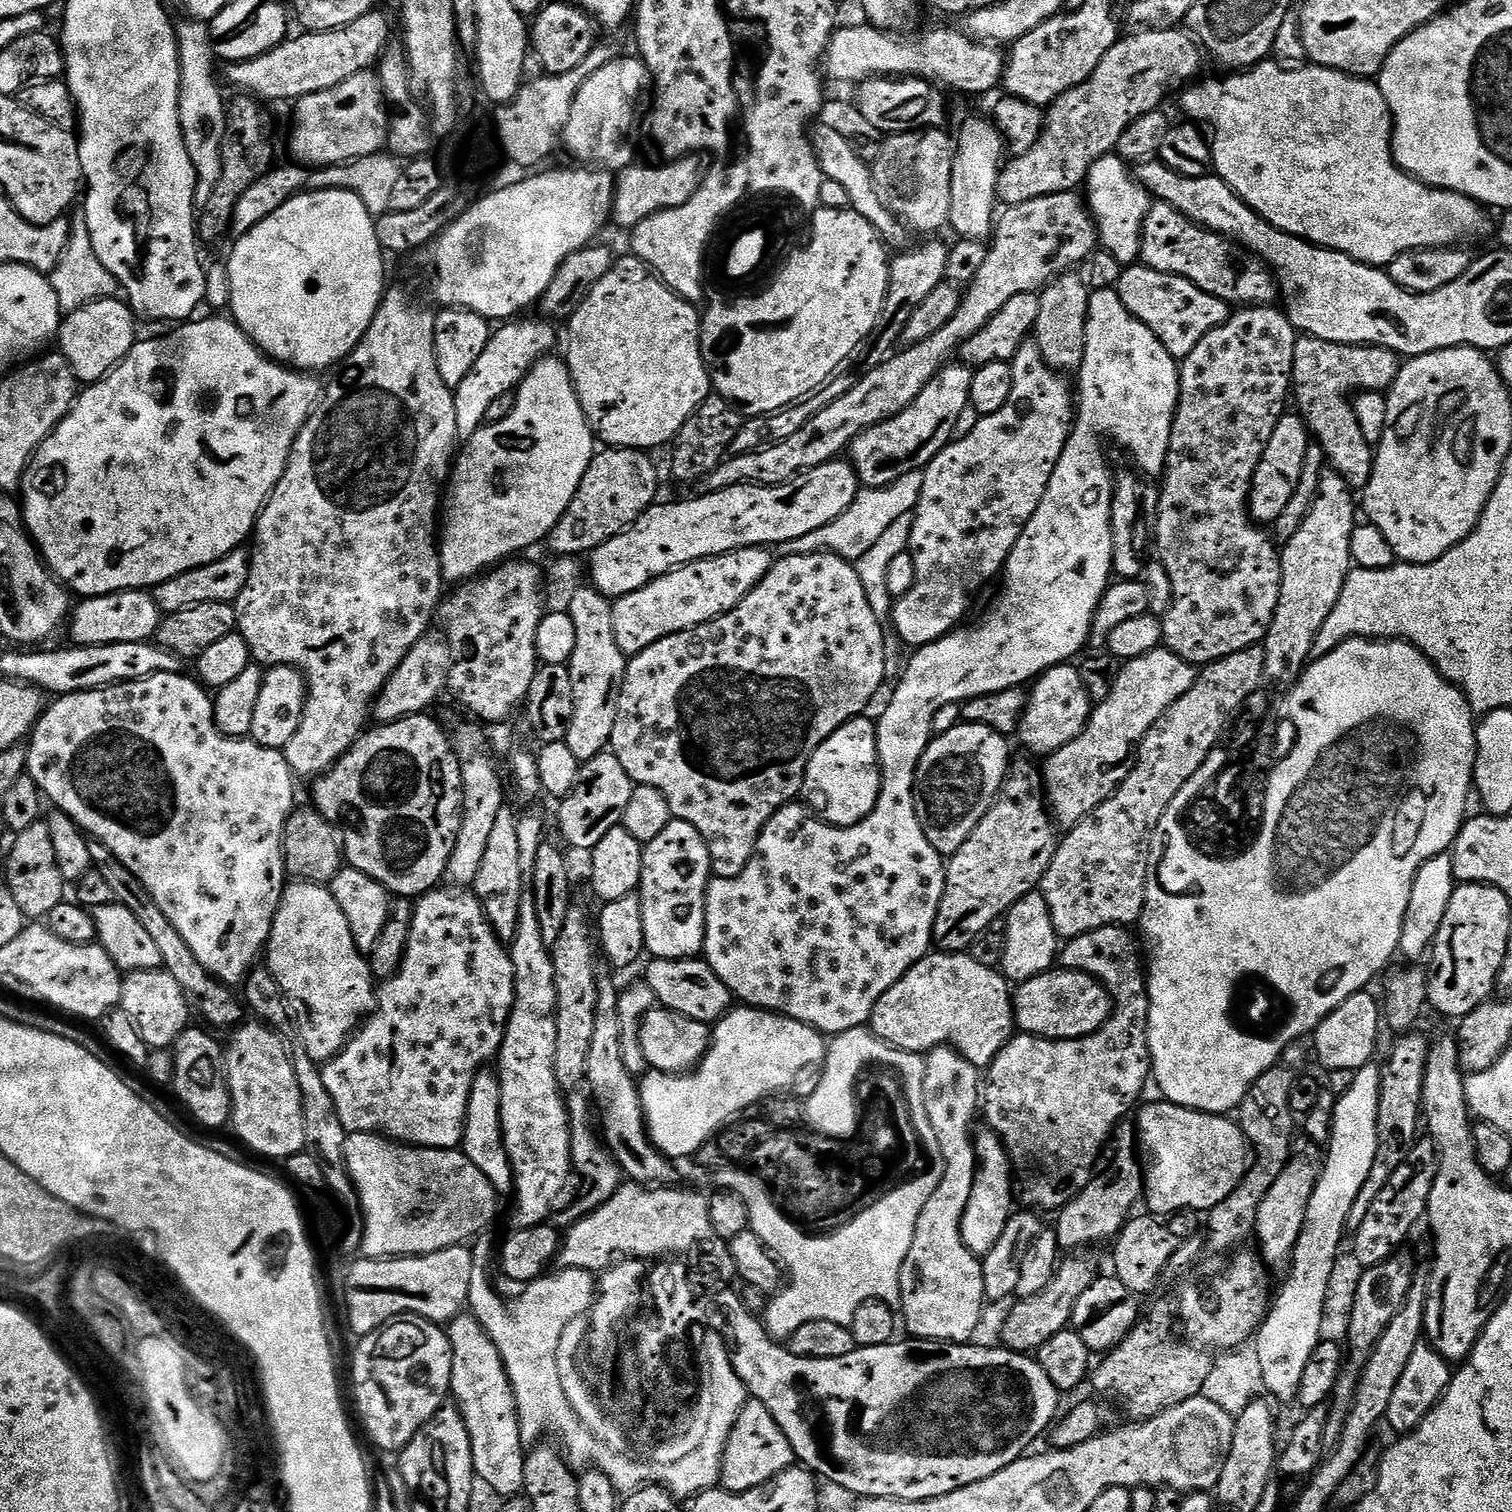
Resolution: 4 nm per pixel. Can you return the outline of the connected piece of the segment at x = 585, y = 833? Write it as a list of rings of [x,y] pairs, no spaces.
[[[611,750],[583,761],[574,790],[557,807],[560,809],[556,812],[556,824],[561,838],[572,848],[596,848],[610,830],[621,827],[633,787],[630,774],[626,774],[622,762],[618,762]]]

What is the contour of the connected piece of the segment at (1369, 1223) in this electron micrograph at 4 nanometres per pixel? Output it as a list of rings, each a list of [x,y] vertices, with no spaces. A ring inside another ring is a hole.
[[[1428,1138],[1417,1139],[1399,1170],[1400,1177],[1393,1179],[1387,1188],[1381,1190],[1378,1198],[1374,1198],[1366,1214],[1355,1225],[1356,1237],[1352,1240],[1352,1256],[1360,1263],[1361,1269],[1373,1268],[1397,1255],[1399,1248],[1396,1247],[1407,1238],[1408,1231],[1419,1220],[1421,1223],[1425,1219],[1430,1190],[1434,1186],[1437,1170],[1438,1157],[1435,1143]]]

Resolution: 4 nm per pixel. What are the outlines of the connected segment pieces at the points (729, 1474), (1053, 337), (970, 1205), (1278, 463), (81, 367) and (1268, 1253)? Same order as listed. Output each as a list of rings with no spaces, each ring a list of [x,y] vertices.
[[[750,1398],[744,1403],[744,1408],[728,1435],[718,1484],[726,1492],[754,1490],[775,1480],[778,1474],[796,1463],[796,1455],[786,1439],[786,1434],[782,1434],[782,1426],[778,1426],[774,1418],[770,1418],[770,1410],[766,1410],[762,1402]]]
[[[1069,270],[1057,276],[1039,293],[1040,309],[1034,329],[1034,343],[1045,362],[1061,374],[1075,373],[1082,366],[1086,354],[1090,289],[1085,277],[1076,274]]]
[[[981,1127],[974,1136],[976,1150],[976,1173],[968,1185],[968,1201],[962,1214],[960,1229],[962,1242],[966,1242],[966,1250],[983,1258],[994,1250],[998,1238],[1006,1231],[1006,1222],[1010,1222],[1014,1211],[1014,1165],[1008,1157],[1008,1149],[1000,1140],[1000,1135],[992,1128]]]
[[[1285,414],[1280,417],[1278,426],[1274,426],[1274,434],[1270,434],[1270,442],[1266,442],[1266,450],[1258,462],[1258,470],[1254,470],[1252,489],[1248,495],[1248,515],[1257,525],[1275,525],[1278,514],[1286,510],[1286,502],[1290,502],[1298,486],[1298,478],[1302,478],[1302,466],[1306,462],[1309,443],[1308,425],[1299,415]]]
[[[109,298],[90,302],[61,319],[58,333],[59,355],[70,362],[77,381],[85,385],[94,384],[119,366],[126,354],[130,354],[130,350],[138,342],[136,323],[137,317],[123,299]]]
[[[1312,1148],[1305,1152],[1293,1151],[1288,1157],[1288,1163],[1278,1174],[1274,1186],[1266,1190],[1266,1198],[1262,1198],[1258,1206],[1254,1240],[1260,1243],[1260,1259],[1271,1271],[1273,1268],[1274,1271],[1283,1273],[1292,1263],[1292,1251],[1296,1249],[1296,1243],[1302,1234],[1302,1226],[1306,1222],[1306,1206],[1310,1206],[1310,1194],[1314,1194],[1321,1167],[1321,1153],[1316,1153]]]

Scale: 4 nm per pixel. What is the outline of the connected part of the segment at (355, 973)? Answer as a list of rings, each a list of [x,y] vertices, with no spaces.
[[[292,882],[285,887],[266,945],[266,960],[267,956],[266,968],[290,1005],[294,1022],[296,1018],[296,1028],[300,1031],[299,1043],[312,1060],[333,1060],[372,1011],[378,988],[365,953],[354,946],[354,934],[350,934],[350,925],[346,923],[346,914],[342,914],[342,906],[334,902],[331,887],[311,882]]]

